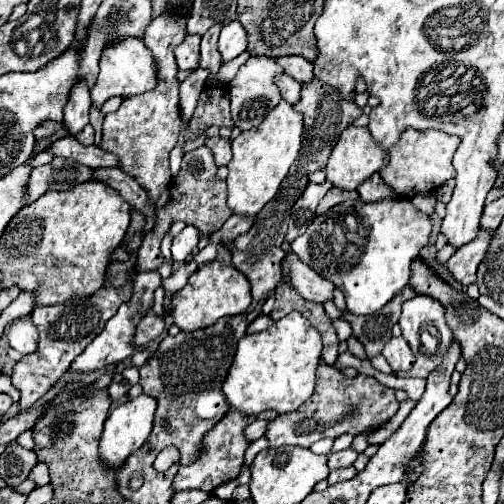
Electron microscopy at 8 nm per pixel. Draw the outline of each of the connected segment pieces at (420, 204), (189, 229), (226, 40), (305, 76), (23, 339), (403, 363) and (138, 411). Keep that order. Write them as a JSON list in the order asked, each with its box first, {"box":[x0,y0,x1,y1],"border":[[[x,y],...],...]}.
[{"box":[412,193,436,215],"border":[[[424,193],[424,195],[414,197],[412,203],[414,203],[414,207],[420,209],[422,213],[432,215],[432,213],[434,213],[434,205],[436,205],[436,195],[434,195],[434,193]]]},{"box":[172,225,200,265],"border":[[[186,225],[172,241],[172,261],[180,265],[200,241],[200,231],[194,225]]]},{"box":[218,21,248,61],"border":[[[232,21],[220,31],[218,49],[220,49],[224,61],[238,57],[240,53],[246,51],[246,47],[248,47],[248,35],[246,35],[246,29],[242,27],[240,21]]]},{"box":[276,55,314,83],"border":[[[288,55],[288,57],[278,57],[276,61],[278,61],[278,65],[280,65],[288,75],[292,75],[298,83],[306,83],[306,81],[312,81],[312,79],[314,79],[312,63],[306,61],[304,57]]]},{"box":[6,317,38,355],"border":[[[30,317],[16,319],[10,325],[6,337],[8,337],[10,347],[20,351],[22,355],[28,355],[28,353],[34,351],[34,347],[38,347],[38,331],[36,331],[34,323],[30,321]]]},{"box":[382,337,414,373],"border":[[[392,337],[386,347],[382,349],[382,355],[386,357],[388,365],[392,367],[394,373],[406,373],[414,365],[414,355],[410,345],[406,343],[404,337]]]},{"box":[98,395,156,469],"border":[[[140,395],[132,401],[118,405],[108,415],[102,437],[100,437],[100,447],[98,447],[98,459],[102,461],[102,465],[106,465],[106,469],[118,469],[138,449],[138,445],[142,445],[146,441],[146,437],[150,435],[150,429],[152,429],[154,411],[156,411],[156,401],[152,397]]]}]

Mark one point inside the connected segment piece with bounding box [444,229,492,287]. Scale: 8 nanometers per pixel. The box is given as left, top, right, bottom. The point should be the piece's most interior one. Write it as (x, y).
(462, 266)

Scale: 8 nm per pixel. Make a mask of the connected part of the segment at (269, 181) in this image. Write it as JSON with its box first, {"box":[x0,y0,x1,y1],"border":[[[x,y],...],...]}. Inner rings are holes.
{"box":[228,101,302,215],"border":[[[280,101],[276,109],[268,113],[268,117],[254,129],[240,133],[232,141],[234,157],[228,163],[228,205],[232,213],[256,215],[262,205],[266,205],[278,191],[282,179],[286,177],[290,165],[296,161],[302,149],[302,115],[288,103]]]}

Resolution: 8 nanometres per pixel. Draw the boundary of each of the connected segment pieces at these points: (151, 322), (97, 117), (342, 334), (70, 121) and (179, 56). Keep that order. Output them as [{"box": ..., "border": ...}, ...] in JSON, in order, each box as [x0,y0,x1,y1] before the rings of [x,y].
[{"box":[132,307,164,347],"border":[[[150,307],[146,311],[146,315],[140,319],[140,323],[136,325],[136,335],[132,339],[132,345],[134,347],[144,347],[148,341],[156,339],[162,331],[164,331],[164,319],[154,315],[154,311]]]},{"box":[90,105,104,146],"border":[[[92,105],[92,109],[90,109],[90,125],[94,127],[94,144],[97,146],[99,146],[102,138],[102,121],[104,121],[104,113],[102,113],[98,107]]]},{"box":[333,319,352,341],"border":[[[343,319],[333,321],[337,337],[339,341],[347,340],[352,335],[352,327],[349,322]]]},{"box":[64,81,90,135],"border":[[[78,81],[70,89],[68,103],[64,105],[64,127],[70,131],[70,135],[76,135],[82,131],[82,127],[88,123],[88,109],[90,109],[90,87],[86,81]]]},{"box":[176,35,200,71],"border":[[[186,35],[184,41],[176,47],[176,63],[178,69],[196,71],[200,67],[200,37],[198,35]]]}]

